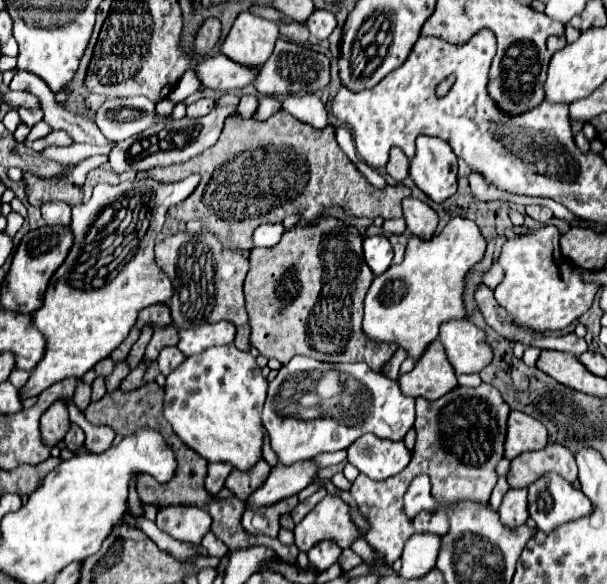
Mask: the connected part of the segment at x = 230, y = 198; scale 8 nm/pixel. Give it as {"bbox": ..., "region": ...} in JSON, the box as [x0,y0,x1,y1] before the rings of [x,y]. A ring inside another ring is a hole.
{"bbox":[138,110,412,250],"region":[[[280,110],[264,122],[254,118],[230,118],[226,120],[220,140],[212,148],[204,150],[204,154],[184,164],[140,172],[138,178],[150,174],[156,180],[172,182],[194,172],[202,174],[200,186],[188,202],[172,206],[170,216],[184,224],[190,220],[202,222],[202,226],[216,234],[220,242],[236,250],[252,248],[252,232],[260,224],[276,224],[286,216],[298,216],[300,222],[310,224],[330,206],[338,206],[346,210],[348,216],[358,218],[402,218],[400,202],[404,196],[412,194],[404,184],[386,184],[382,190],[372,184],[360,184],[368,180],[338,146],[332,126],[316,130],[286,110]],[[356,184],[360,184],[360,190],[352,192]]]}

